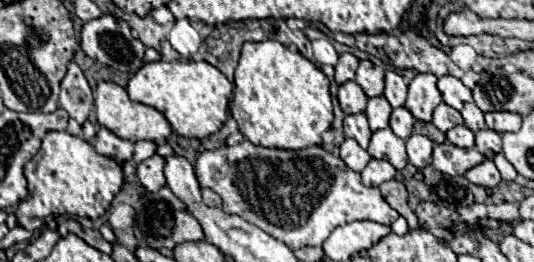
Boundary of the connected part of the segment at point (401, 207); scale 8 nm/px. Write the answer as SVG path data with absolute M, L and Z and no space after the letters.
M398 180L382 182L382 184L380 184L380 192L382 192L382 196L386 198L386 202L388 202L398 214L402 214L402 216L406 218L409 229L421 228L417 216L410 210L410 206L408 206L408 192L406 192L406 186L404 186L402 182L398 182Z

